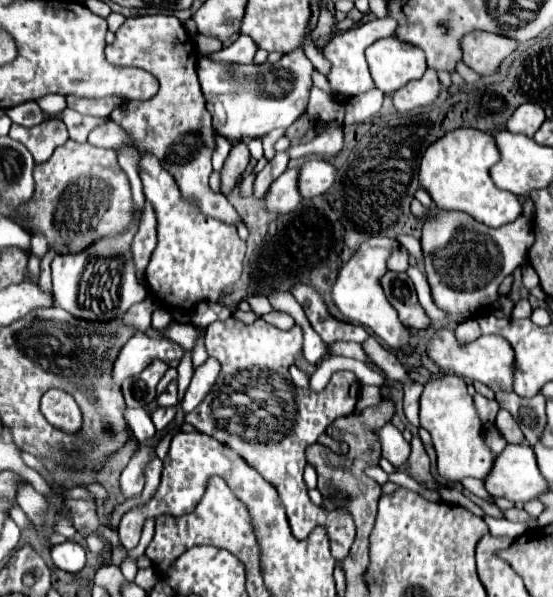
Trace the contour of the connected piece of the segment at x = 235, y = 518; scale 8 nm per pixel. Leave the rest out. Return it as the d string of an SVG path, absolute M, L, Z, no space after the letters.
M219 476L209 478L205 494L191 514L183 514L183 516L163 514L157 518L155 536L153 536L151 544L147 546L145 554L153 562L153 568L157 570L157 574L163 576L185 550L189 550L191 546L197 546L197 544L211 544L211 546L217 546L223 550L225 548L243 550L243 556L249 556L249 560L253 560L253 570L257 570L257 576L261 576L259 550L255 546L255 534L251 528L249 512L247 512L245 504L229 490L229 486Z

